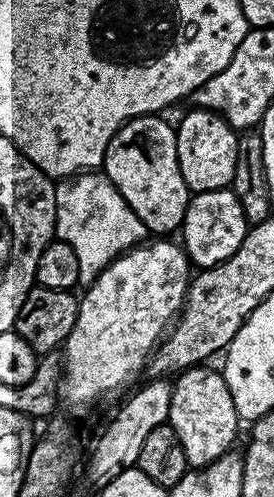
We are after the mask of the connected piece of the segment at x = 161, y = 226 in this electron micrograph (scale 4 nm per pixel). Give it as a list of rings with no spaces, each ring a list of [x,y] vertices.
[[[145,114],[142,118],[132,118],[120,126],[107,144],[103,173],[115,184],[115,188],[127,200],[127,204],[143,220],[146,231],[157,236],[169,236],[180,231],[185,218],[191,191],[179,172],[179,152],[177,132],[174,123],[164,122],[157,114]]]

